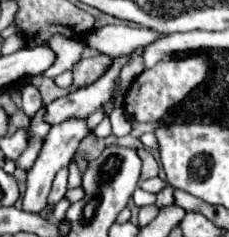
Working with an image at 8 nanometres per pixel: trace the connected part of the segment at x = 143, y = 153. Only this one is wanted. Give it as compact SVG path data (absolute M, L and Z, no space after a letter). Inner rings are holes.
M139 149L137 151L141 161L143 161L143 171L141 171L141 179L147 179L147 169L159 169L159 163L155 161L155 157L147 151L147 149Z

